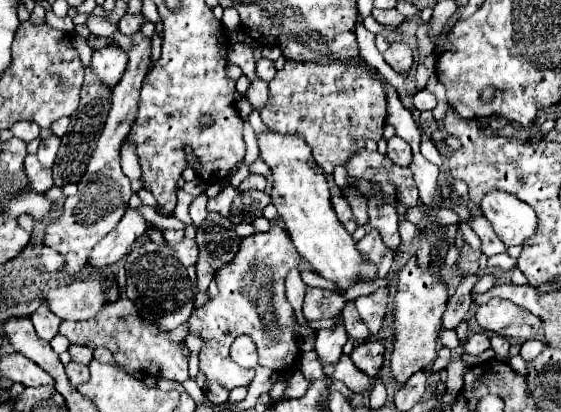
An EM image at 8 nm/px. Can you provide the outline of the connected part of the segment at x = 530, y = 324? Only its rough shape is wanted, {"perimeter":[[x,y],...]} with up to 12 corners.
{"perimeter":[[504,299],[476,309],[476,321],[516,341],[532,339],[536,315]]}

